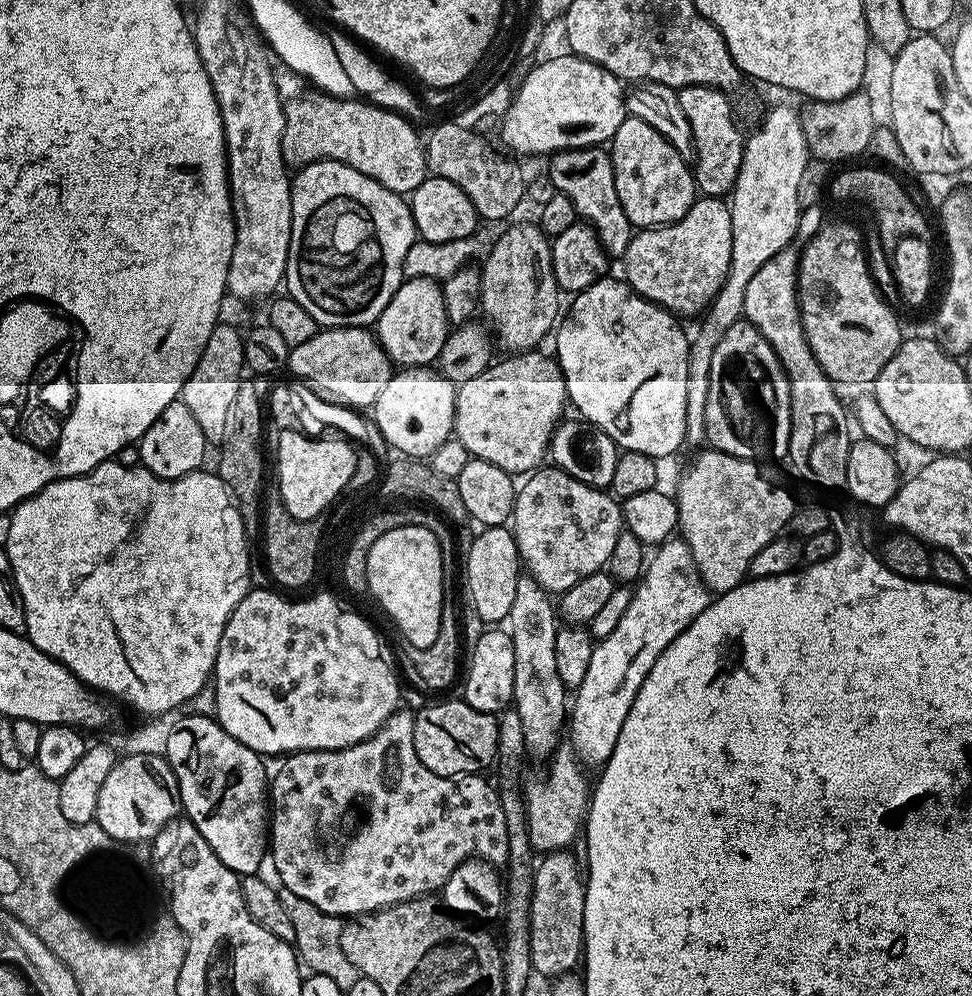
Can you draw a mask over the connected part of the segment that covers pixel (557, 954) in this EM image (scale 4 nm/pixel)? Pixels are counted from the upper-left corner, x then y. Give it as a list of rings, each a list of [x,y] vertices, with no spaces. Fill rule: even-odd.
[[[560,849],[543,855],[534,869],[529,912],[531,964],[538,975],[549,980],[569,975],[583,955],[585,881],[573,851]]]

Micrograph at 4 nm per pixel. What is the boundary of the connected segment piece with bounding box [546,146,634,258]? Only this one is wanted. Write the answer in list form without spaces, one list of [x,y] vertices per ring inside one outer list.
[[[600,146],[567,148],[564,152],[555,153],[548,162],[546,175],[552,180],[556,191],[566,194],[566,198],[574,202],[577,217],[595,230],[609,257],[623,257],[632,241],[634,229],[626,218],[626,210],[622,210],[622,202],[618,202],[611,155]]]

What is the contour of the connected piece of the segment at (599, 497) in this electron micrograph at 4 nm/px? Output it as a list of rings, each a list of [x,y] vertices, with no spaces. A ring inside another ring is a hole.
[[[541,467],[525,480],[528,481],[524,485],[519,485],[516,504],[512,508],[512,537],[516,540],[527,575],[537,580],[550,594],[559,594],[570,590],[570,586],[574,586],[582,578],[601,571],[609,563],[614,544],[622,529],[619,508],[621,505],[605,489],[579,481],[559,467]]]

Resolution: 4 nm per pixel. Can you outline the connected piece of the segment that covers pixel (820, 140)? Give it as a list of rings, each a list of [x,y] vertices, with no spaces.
[[[861,90],[859,92],[852,92],[848,96],[841,96],[839,100],[809,100],[805,99],[803,101],[804,105],[799,105],[798,111],[800,113],[800,125],[802,126],[802,134],[806,134],[806,146],[808,147],[808,155],[813,161],[816,160],[848,160],[844,162],[852,162],[855,156],[860,156],[868,147],[872,144],[872,135],[878,132],[878,127],[876,126],[873,119],[873,112],[870,111],[870,99],[867,94]]]

